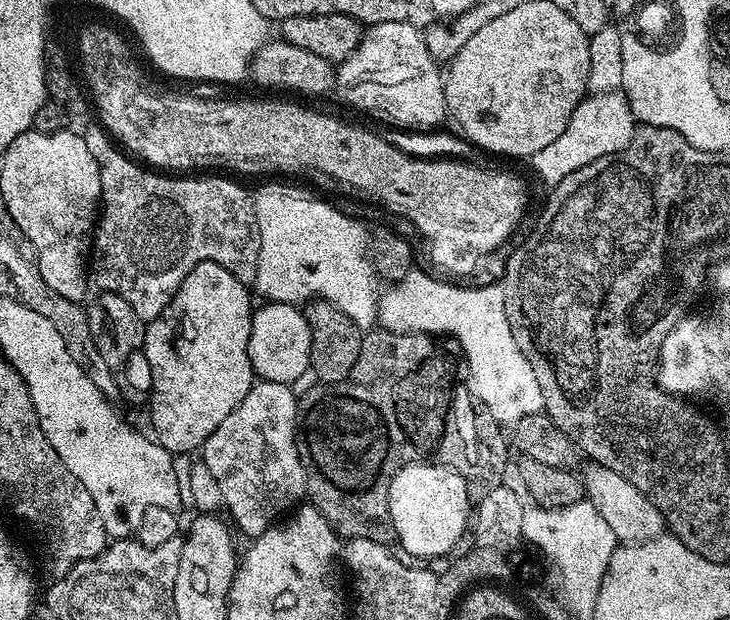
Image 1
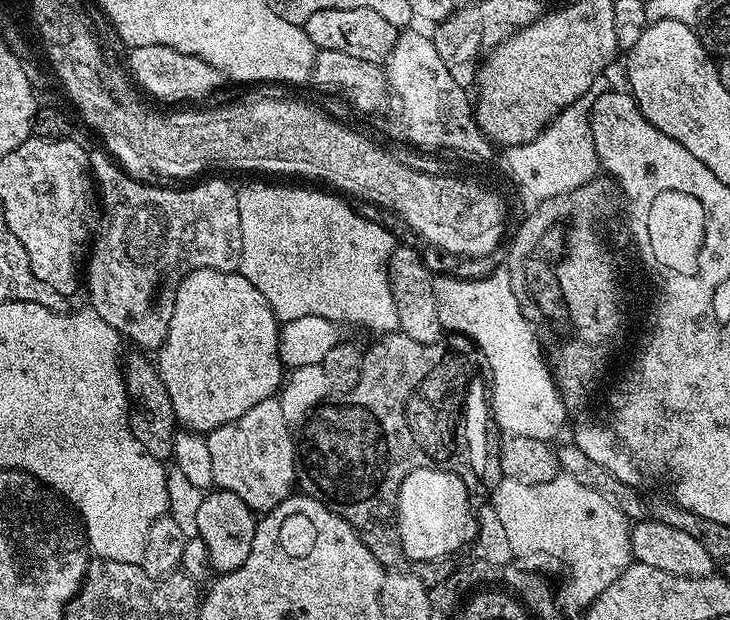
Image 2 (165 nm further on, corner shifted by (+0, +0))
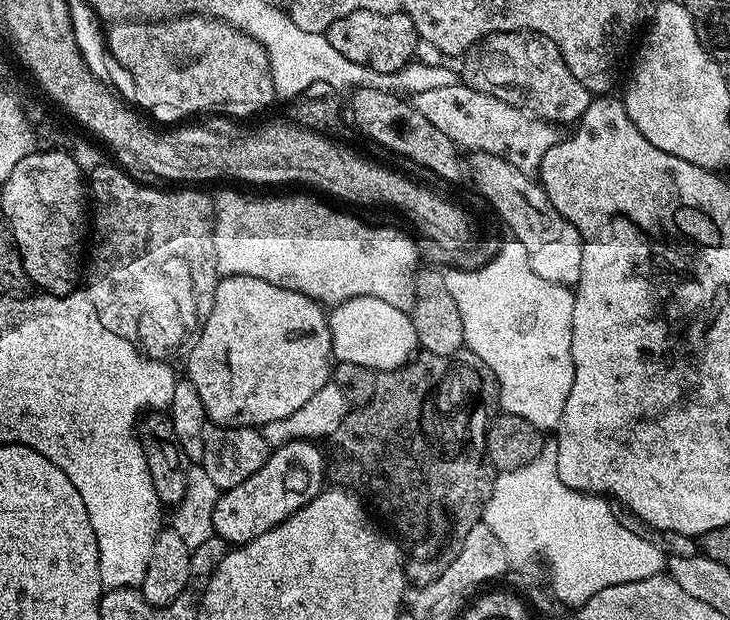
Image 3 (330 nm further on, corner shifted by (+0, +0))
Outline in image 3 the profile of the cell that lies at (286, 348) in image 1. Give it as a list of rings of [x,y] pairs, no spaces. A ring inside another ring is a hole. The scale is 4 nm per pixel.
[[[359,296],[335,305],[328,312],[332,354],[339,362],[354,362],[379,374],[401,368],[417,355],[418,345],[409,313],[382,302],[382,298]]]

